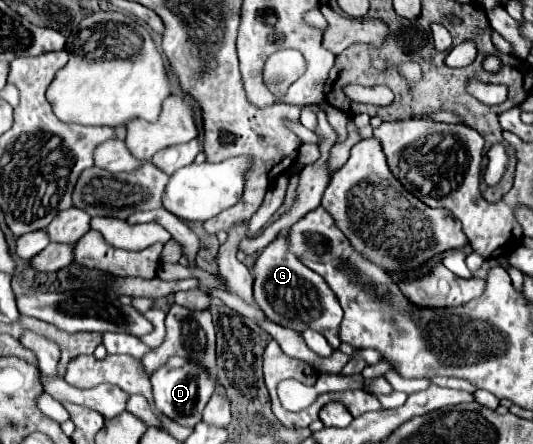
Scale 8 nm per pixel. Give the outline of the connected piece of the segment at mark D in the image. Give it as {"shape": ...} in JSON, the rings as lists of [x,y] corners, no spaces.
{"shape":[[[177,355],[171,357],[161,369],[157,369],[151,375],[151,385],[153,385],[157,409],[163,415],[171,417],[173,421],[177,421],[179,425],[185,425],[185,427],[195,427],[201,421],[203,409],[215,391],[215,381],[205,367],[201,367],[199,363],[195,363],[191,359],[177,357]]]}

